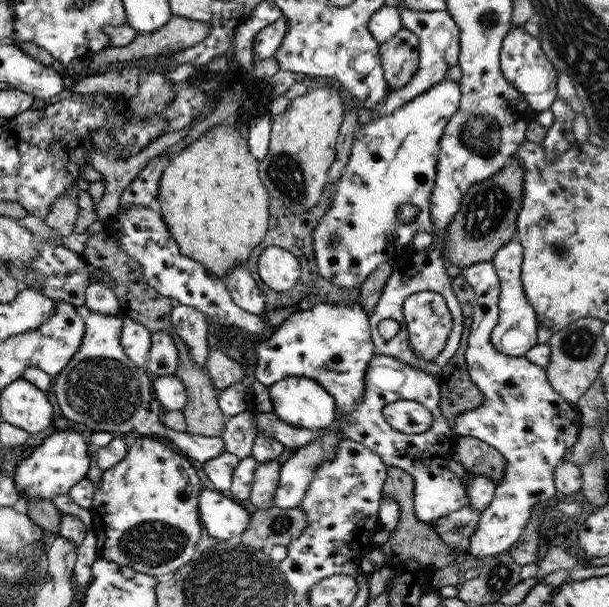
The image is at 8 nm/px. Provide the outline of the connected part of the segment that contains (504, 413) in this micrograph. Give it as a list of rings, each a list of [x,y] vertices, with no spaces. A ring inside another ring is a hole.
[[[479,261],[478,264],[464,267],[462,275],[467,283],[474,289],[476,306],[473,312],[473,321],[467,340],[465,361],[472,382],[482,391],[484,403],[474,410],[463,412],[455,420],[454,432],[456,437],[471,436],[493,446],[496,451],[506,458],[508,468],[504,472],[502,482],[494,492],[494,499],[480,516],[480,524],[476,532],[470,537],[469,552],[473,559],[492,556],[498,553],[509,552],[522,537],[524,527],[532,515],[532,509],[542,501],[555,498],[555,469],[560,463],[560,458],[566,451],[578,442],[582,427],[580,413],[576,406],[567,401],[550,384],[545,367],[530,362],[525,356],[512,358],[498,352],[491,343],[491,332],[499,321],[499,292],[500,281],[495,266],[491,261]]]

